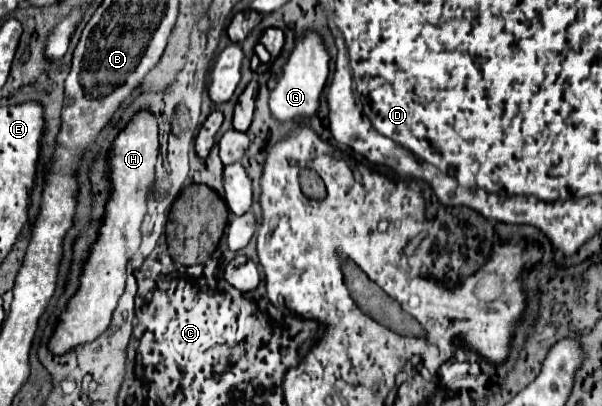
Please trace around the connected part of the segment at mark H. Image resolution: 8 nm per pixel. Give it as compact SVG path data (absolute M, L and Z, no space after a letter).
M139 111L127 127L119 133L111 149L111 183L113 193L107 203L105 219L97 243L91 249L91 257L81 275L81 287L75 297L69 301L67 311L61 315L61 321L51 337L49 349L57 355L85 345L101 335L111 321L111 315L117 307L119 297L125 289L125 269L133 253L141 245L141 223L147 213L149 189L155 181L155 161L159 155L157 143L157 121L149 111Z

